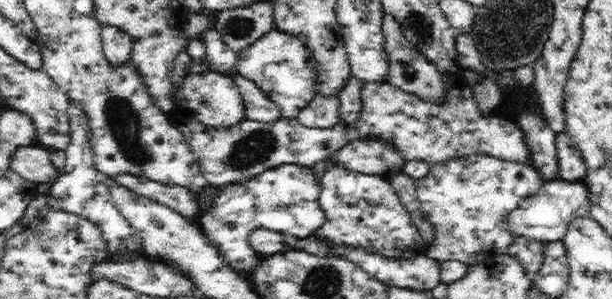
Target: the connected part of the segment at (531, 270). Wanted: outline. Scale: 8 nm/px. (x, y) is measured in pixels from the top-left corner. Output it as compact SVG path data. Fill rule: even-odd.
M514 237L506 248L506 255L520 263L525 275L534 282L543 263L542 242L526 237Z

